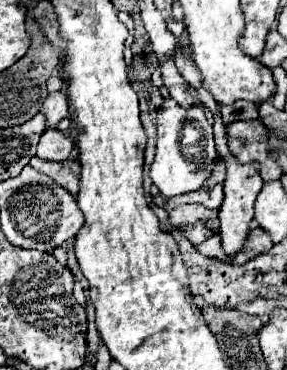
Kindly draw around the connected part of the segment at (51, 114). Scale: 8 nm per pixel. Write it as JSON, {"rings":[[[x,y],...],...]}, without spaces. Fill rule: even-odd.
{"rings":[[[63,91],[49,93],[49,97],[45,99],[41,111],[47,115],[47,123],[49,123],[49,127],[57,127],[57,123],[69,115],[67,95],[65,95]]]}

